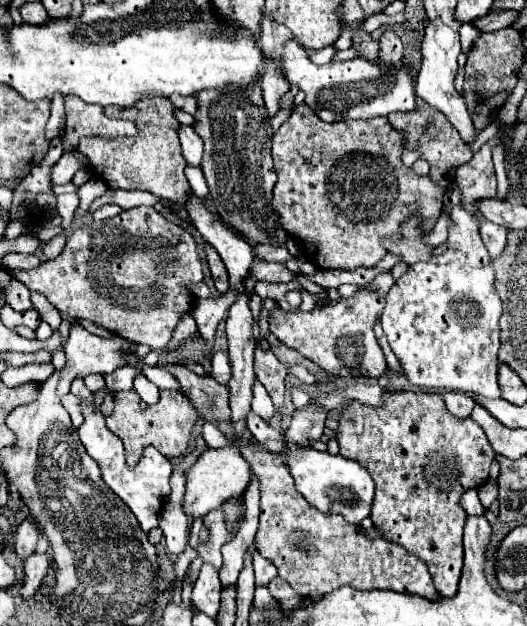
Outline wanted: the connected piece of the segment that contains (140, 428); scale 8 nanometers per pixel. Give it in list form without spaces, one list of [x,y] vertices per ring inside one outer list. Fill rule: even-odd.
[[[122,390],[114,394],[114,410],[110,416],[106,416],[106,426],[122,438],[126,446],[126,460],[130,460],[128,466],[136,466],[140,462],[142,450],[148,446],[154,446],[166,458],[182,456],[188,450],[196,420],[196,410],[188,402],[188,398],[180,396],[176,390],[160,390],[160,400],[148,408],[140,406],[136,390]]]

